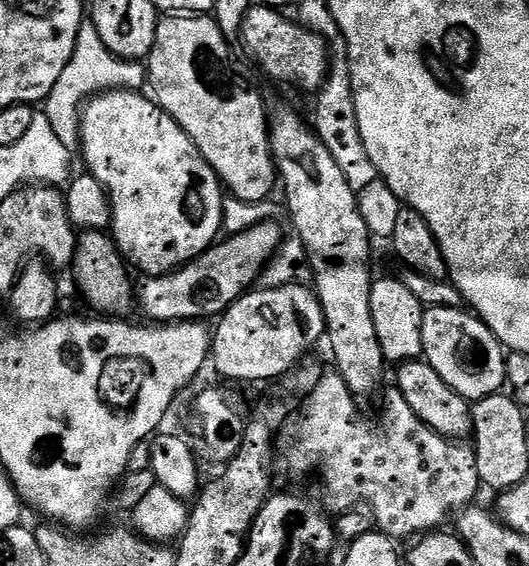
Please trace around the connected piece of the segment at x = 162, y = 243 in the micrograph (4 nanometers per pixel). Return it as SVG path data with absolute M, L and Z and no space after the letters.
M108 90L105 93L98 94L96 97L88 100L81 111L81 148L80 153L85 154L85 162L88 173L94 174L99 180L99 184L105 186L105 191L109 193L109 203L113 206L113 224L111 227L111 237L116 242L117 247L124 254L126 263L130 267L142 270L142 275L152 276L154 274L172 274L173 271L184 266L186 262L192 262L214 245L218 241L223 227L224 220L224 204L226 195L223 193L223 183L218 178L217 173L207 164L207 160L203 160L203 156L199 152L199 148L195 148L195 144L191 140L191 136L187 136L187 132L183 132L183 128L179 128L179 124L165 111L162 106L158 106L152 97L146 96L144 93L136 90Z

